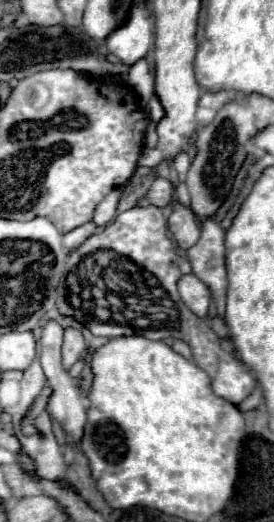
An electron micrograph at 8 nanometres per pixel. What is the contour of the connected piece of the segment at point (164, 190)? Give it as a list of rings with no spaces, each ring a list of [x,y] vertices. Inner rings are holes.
[[[154,179],[148,193],[142,199],[138,199],[136,205],[138,207],[150,207],[150,205],[166,207],[166,205],[170,205],[174,201],[172,193],[174,193],[174,185],[168,179]]]

